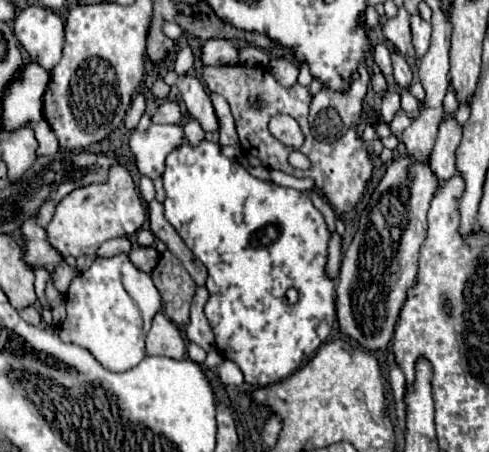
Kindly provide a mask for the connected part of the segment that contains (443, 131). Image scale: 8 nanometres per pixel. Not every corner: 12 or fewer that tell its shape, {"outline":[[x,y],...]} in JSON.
{"outline":[[449,86],[443,120],[431,152],[431,168],[443,182],[455,176],[461,126],[459,100]]}

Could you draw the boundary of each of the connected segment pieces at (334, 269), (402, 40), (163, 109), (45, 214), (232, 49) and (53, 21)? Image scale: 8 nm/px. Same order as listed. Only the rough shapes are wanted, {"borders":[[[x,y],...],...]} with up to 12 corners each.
{"borders":[[[333,234],[327,246],[327,276],[339,278],[341,238]],[[399,8],[383,36],[401,56],[413,56],[409,14]],[[165,100],[153,114],[155,124],[177,124],[181,110]],[[51,200],[39,210],[37,218],[39,226],[45,226],[51,222],[55,204]],[[207,40],[203,64],[237,64],[239,46],[231,40]],[[23,10],[13,32],[43,68],[59,62],[65,24],[53,10]]]}

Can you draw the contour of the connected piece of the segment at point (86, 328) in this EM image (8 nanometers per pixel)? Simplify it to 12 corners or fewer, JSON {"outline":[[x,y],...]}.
{"outline":[[127,254],[95,258],[65,296],[59,338],[125,372],[161,310]]}

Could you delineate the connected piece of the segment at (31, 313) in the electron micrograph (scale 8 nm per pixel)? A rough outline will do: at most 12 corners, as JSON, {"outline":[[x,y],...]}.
{"outline":[[35,306],[19,310],[25,322],[41,326],[41,312]]}

